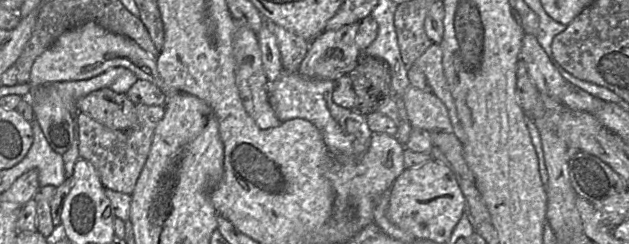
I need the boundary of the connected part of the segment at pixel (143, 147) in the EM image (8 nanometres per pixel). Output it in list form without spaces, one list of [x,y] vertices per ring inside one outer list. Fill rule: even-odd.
[[[137,104],[136,113],[136,124],[123,131],[110,129],[85,113],[75,114],[80,158],[94,166],[104,188],[129,195],[133,193],[147,160],[155,128],[165,114],[165,106]]]

